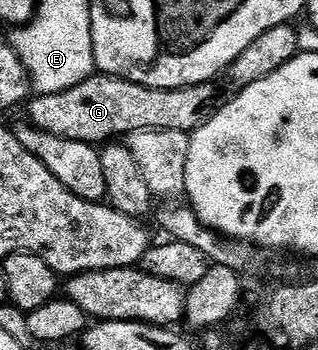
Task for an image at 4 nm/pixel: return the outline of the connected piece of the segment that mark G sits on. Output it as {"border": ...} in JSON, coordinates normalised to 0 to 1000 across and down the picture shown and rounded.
{"border":[[[903,66],[830,89],[818,111],[767,134],[726,186],[701,209],[682,209],[664,231],[575,254],[481,254],[387,220],[299,214],[264,226],[264,237],[239,237],[239,249],[214,249],[214,260],[97,274],[79,303],[94,331],[85,337],[91,354],[110,357],[126,374],[151,374],[151,386],[239,397],[239,409],[277,409],[299,420],[453,374],[607,374],[708,300],[730,294],[755,260],[792,249],[792,237],[818,237],[818,226],[855,214],[855,203],[881,203],[881,191],[934,163],[940,149],[937,83]]]}

